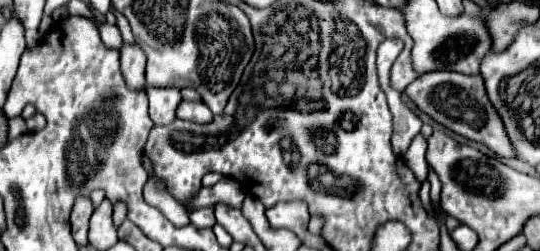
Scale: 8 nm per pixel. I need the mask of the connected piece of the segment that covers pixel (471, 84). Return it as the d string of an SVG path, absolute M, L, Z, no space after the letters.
M427 72L421 74L415 82L411 82L403 94L409 96L421 112L425 112L451 132L469 138L473 142L483 142L499 156L513 158L509 138L505 136L501 118L487 100L481 76L465 76L459 72Z

